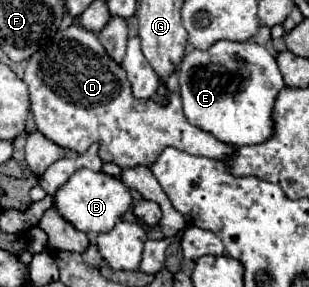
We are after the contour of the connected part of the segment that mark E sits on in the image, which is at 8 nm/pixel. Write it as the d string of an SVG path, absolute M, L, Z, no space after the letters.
M217 41L207 51L191 49L185 53L181 67L179 67L179 85L181 85L181 99L185 117L201 127L203 131L211 131L223 143L233 147L245 145L259 145L273 137L273 107L279 91L285 87L283 75L279 73L275 57L255 41L233 43L233 41Z

